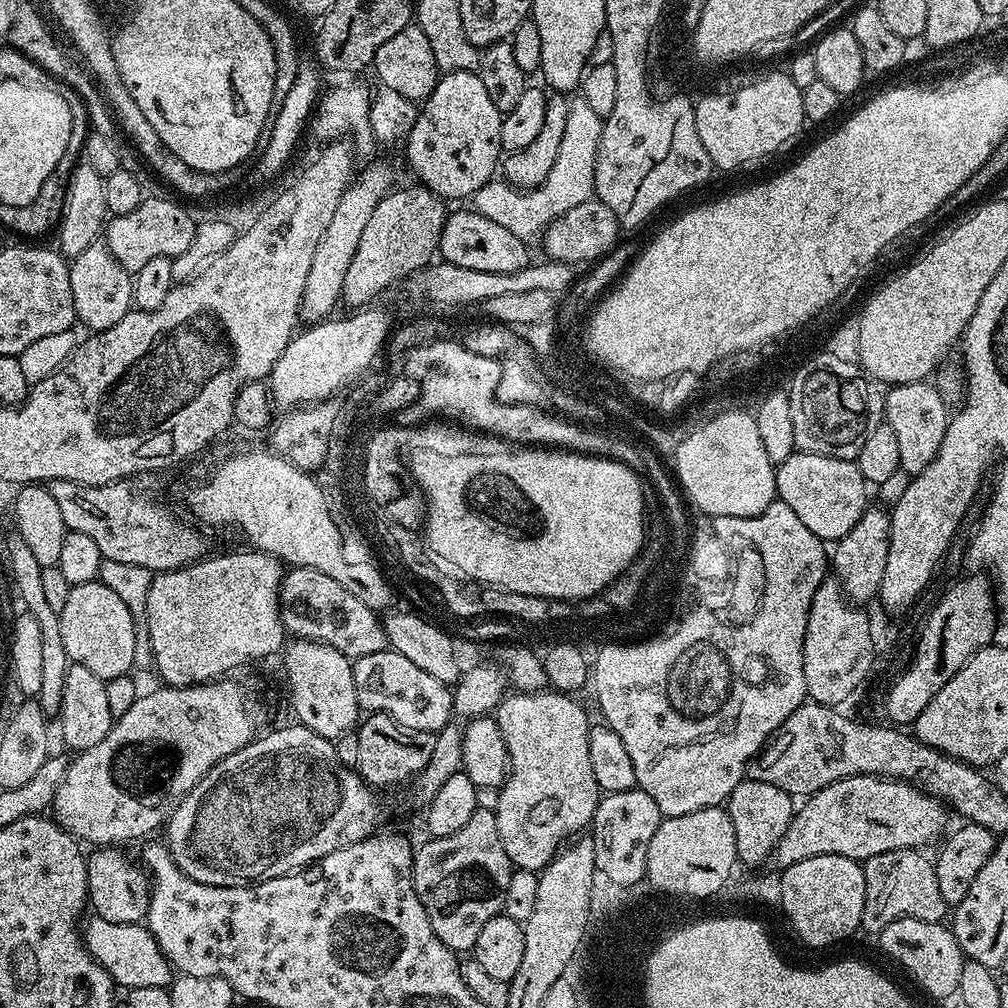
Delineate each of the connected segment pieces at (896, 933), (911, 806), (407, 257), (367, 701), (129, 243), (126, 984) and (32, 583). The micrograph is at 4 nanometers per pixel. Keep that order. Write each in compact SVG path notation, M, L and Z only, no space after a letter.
M903 916L878 934L880 948L892 960L897 960L916 979L920 988L932 996L953 996L960 991L962 966L966 959L958 946L951 927L944 922L926 922L918 918Z
M846 776L841 780L819 788L803 801L804 804L795 809L790 826L786 826L786 834L773 850L770 860L783 870L794 866L794 862L802 862L802 858L814 858L822 854L838 854L851 860L861 862L870 859L874 854L886 854L886 850L899 848L923 849L944 828L945 805L935 796L899 779L887 776Z
M397 187L389 192L386 198L382 198L378 206L374 206L370 223L366 230L362 230L358 250L354 250L354 258L350 258L350 270L346 270L342 297L345 305L369 305L375 301L372 300L375 296L382 295L391 284L399 285L418 270L433 263L444 229L446 204L429 188L415 187Z
M385 650L353 659L352 673L354 690L365 713L393 716L402 726L410 726L410 730L433 734L441 732L453 719L453 689L398 652Z
M150 195L129 213L112 216L103 229L102 236L114 258L129 274L140 271L150 259L159 256L174 257L182 254L190 242L194 242L197 221L180 204Z
M93 915L92 921L82 928L84 945L90 955L99 962L110 974L113 985L121 989L137 988L138 986L158 986L168 988L174 979L172 963L166 958L152 931L143 923L106 922L106 918Z
M12 538L8 544L8 560L12 570L12 580L16 583L16 590L20 594L20 600L25 604L27 615L38 622L38 631L42 633L42 690L38 693L38 703L44 715L49 718L59 717L62 706L62 690L64 679L68 673L70 663L66 654L66 646L62 646L62 626L60 625L60 614L48 605L42 587L42 568L38 558L18 538Z

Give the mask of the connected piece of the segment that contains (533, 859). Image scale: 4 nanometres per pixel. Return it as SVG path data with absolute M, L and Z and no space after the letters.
M555 690L505 695L496 705L494 715L508 751L508 774L494 803L498 838L502 838L502 850L506 850L513 869L525 868L539 874L569 837L591 825L602 795L598 782L594 782L594 770L590 770L590 719L576 698Z

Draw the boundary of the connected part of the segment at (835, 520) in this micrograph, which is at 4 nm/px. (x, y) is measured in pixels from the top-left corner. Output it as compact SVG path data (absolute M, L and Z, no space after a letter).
M797 450L776 468L779 503L790 506L790 510L794 510L794 514L806 522L806 530L825 542L841 540L865 519L864 507L868 504L868 491L870 488L860 473L860 467L850 460Z

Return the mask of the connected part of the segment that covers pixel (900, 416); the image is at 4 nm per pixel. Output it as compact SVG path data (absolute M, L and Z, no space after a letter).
M919 380L909 384L894 384L887 389L884 397L884 420L894 430L898 438L898 454L900 455L900 466L907 472L909 477L915 478L922 470L926 470L929 462L936 457L938 450L942 446L942 438L948 429L950 411L946 405L945 397L935 383Z

